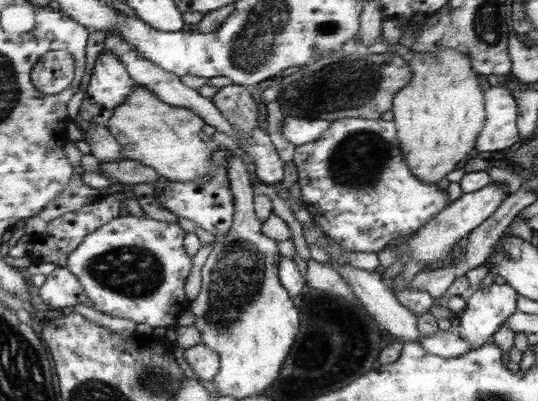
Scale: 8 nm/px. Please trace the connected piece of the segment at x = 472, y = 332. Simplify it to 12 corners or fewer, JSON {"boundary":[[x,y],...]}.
{"boundary":[[493,283],[468,294],[455,333],[487,344],[515,313],[517,292]]}

